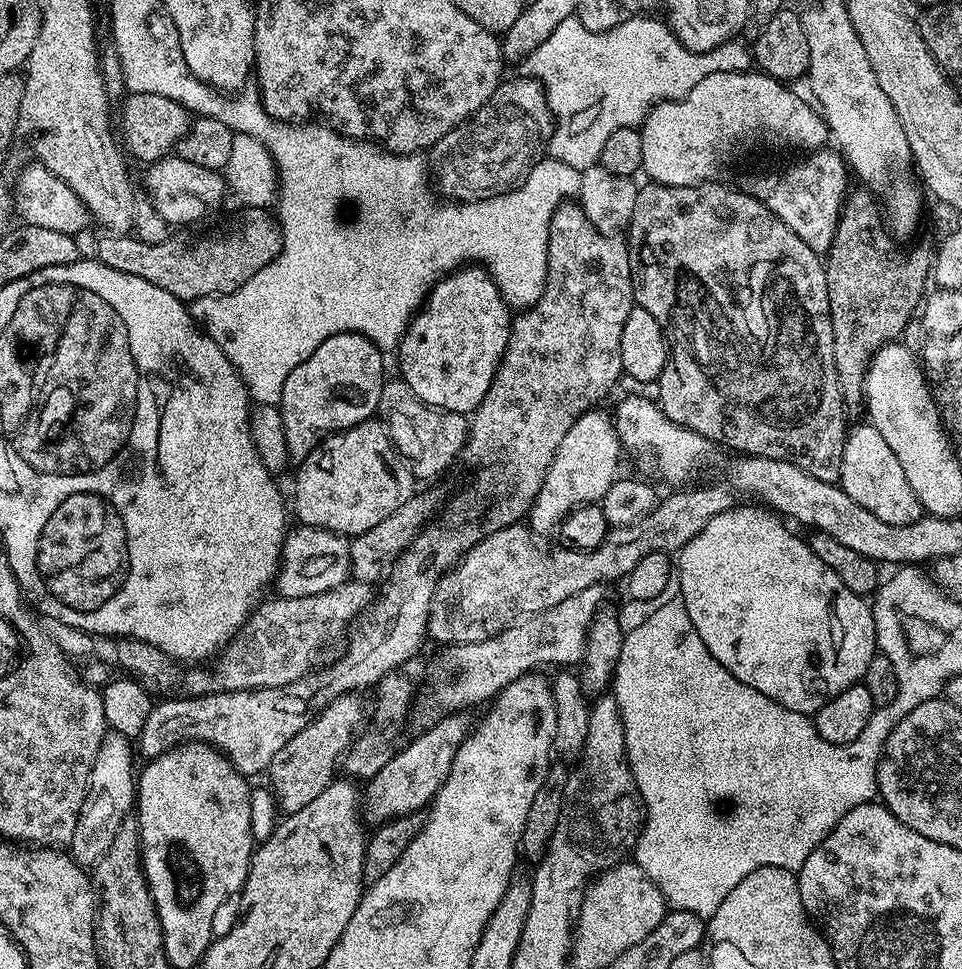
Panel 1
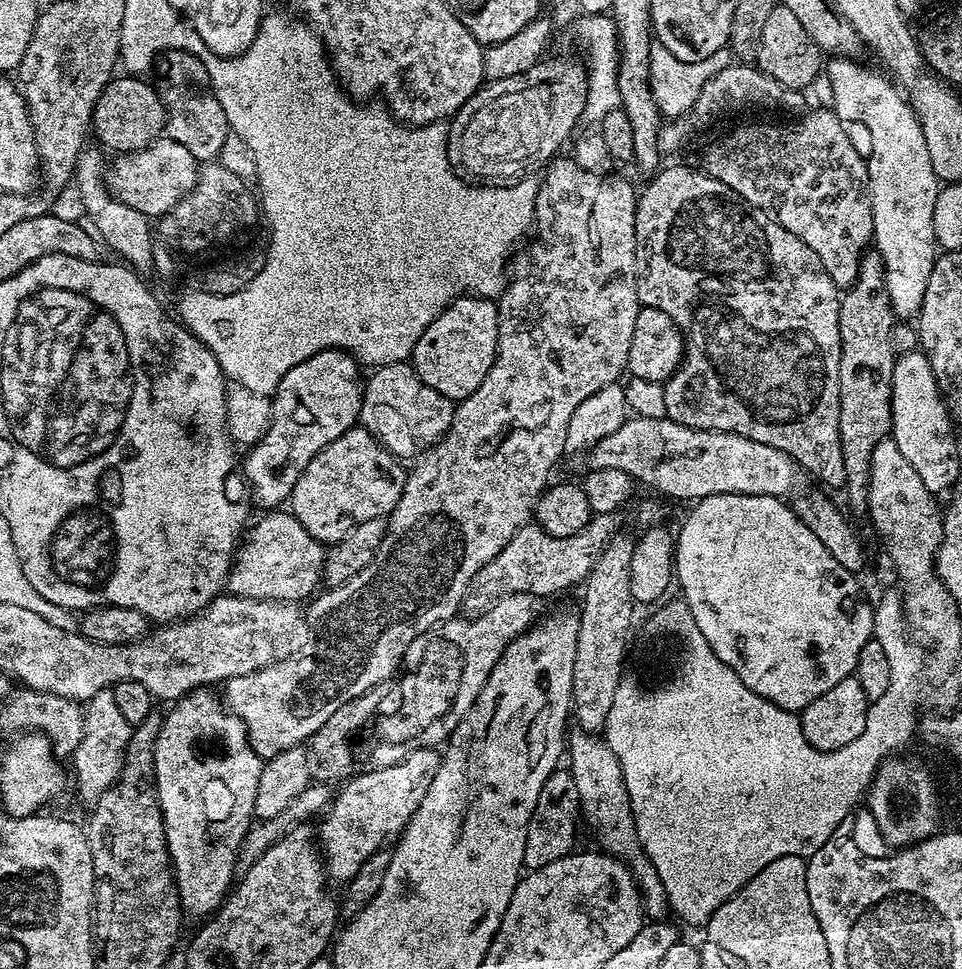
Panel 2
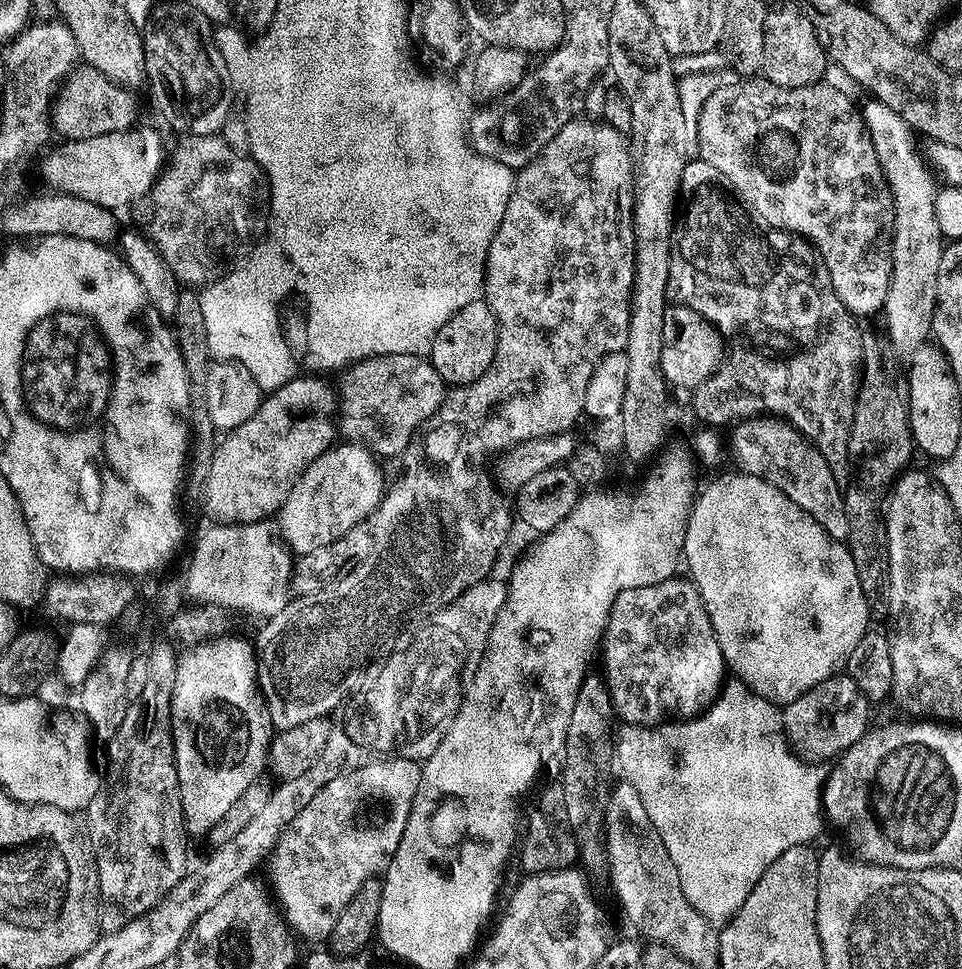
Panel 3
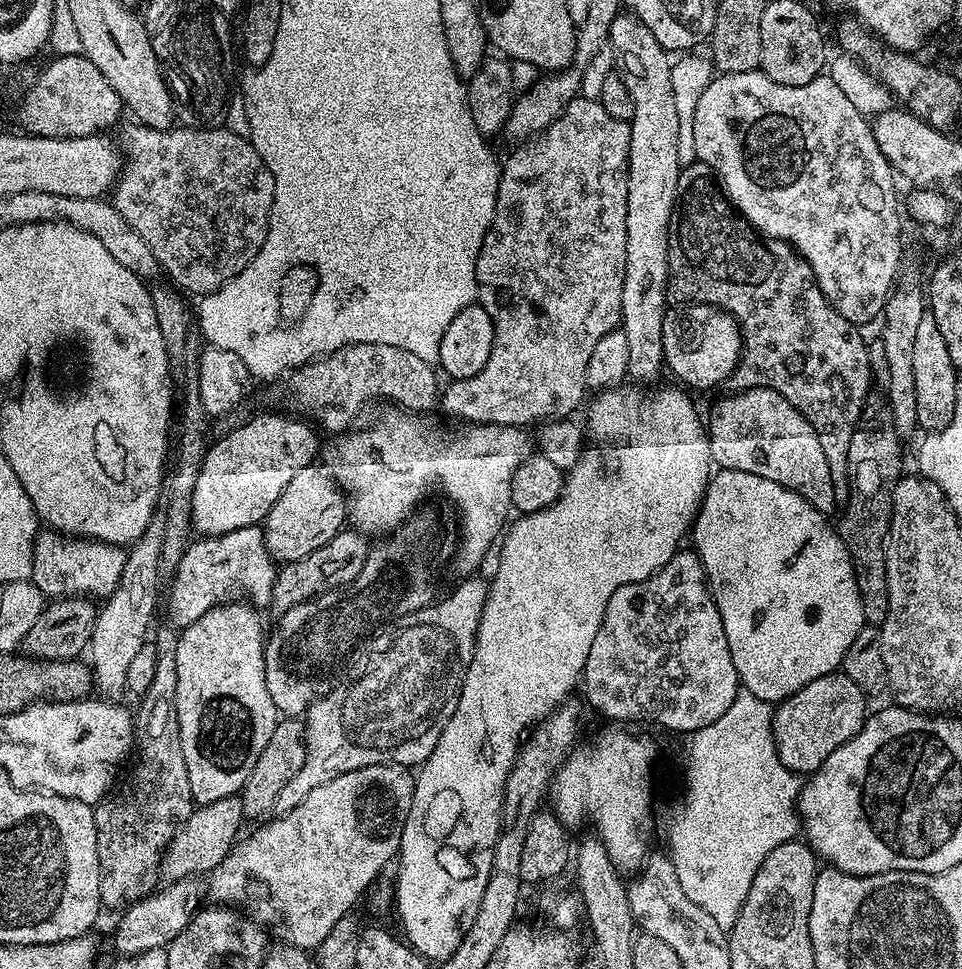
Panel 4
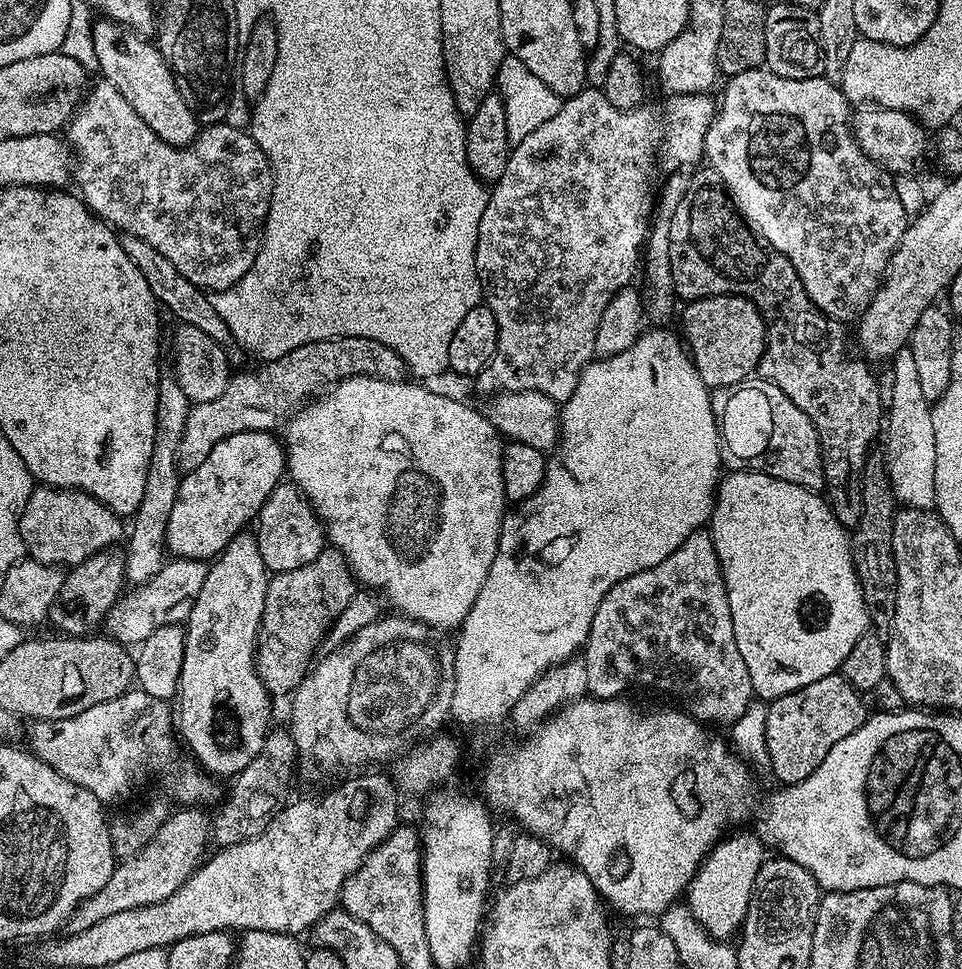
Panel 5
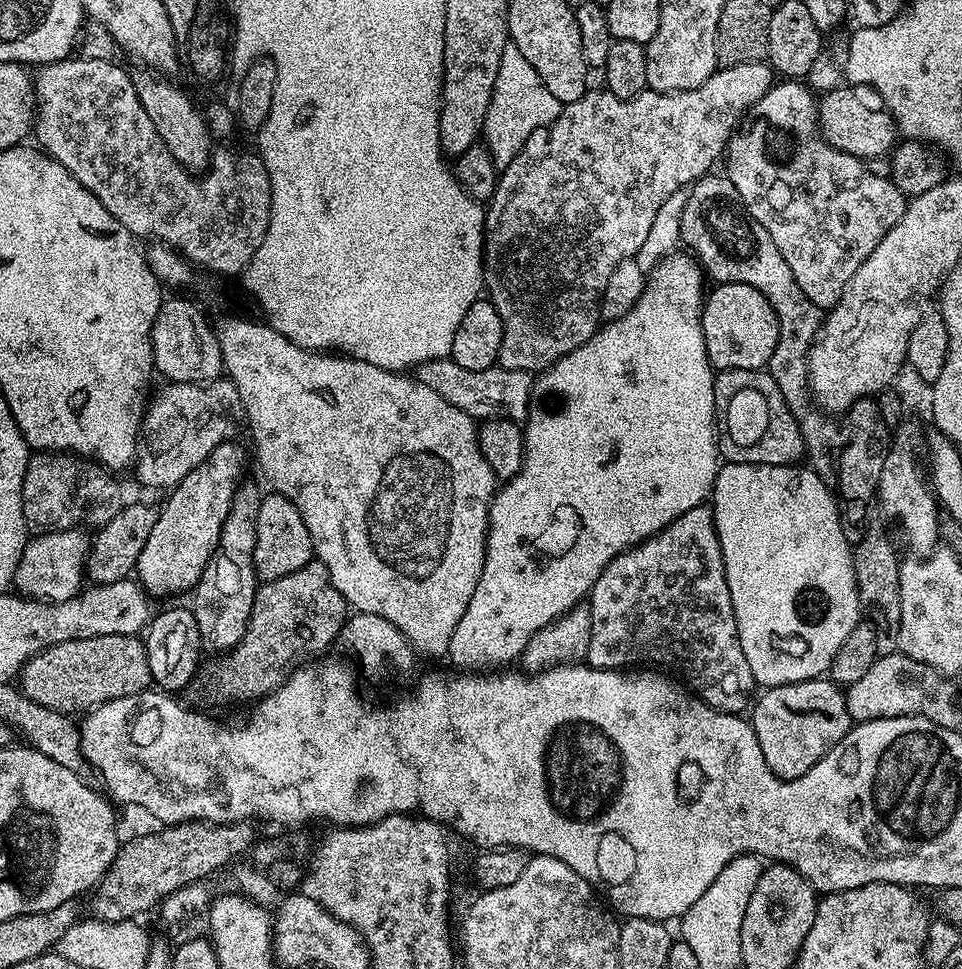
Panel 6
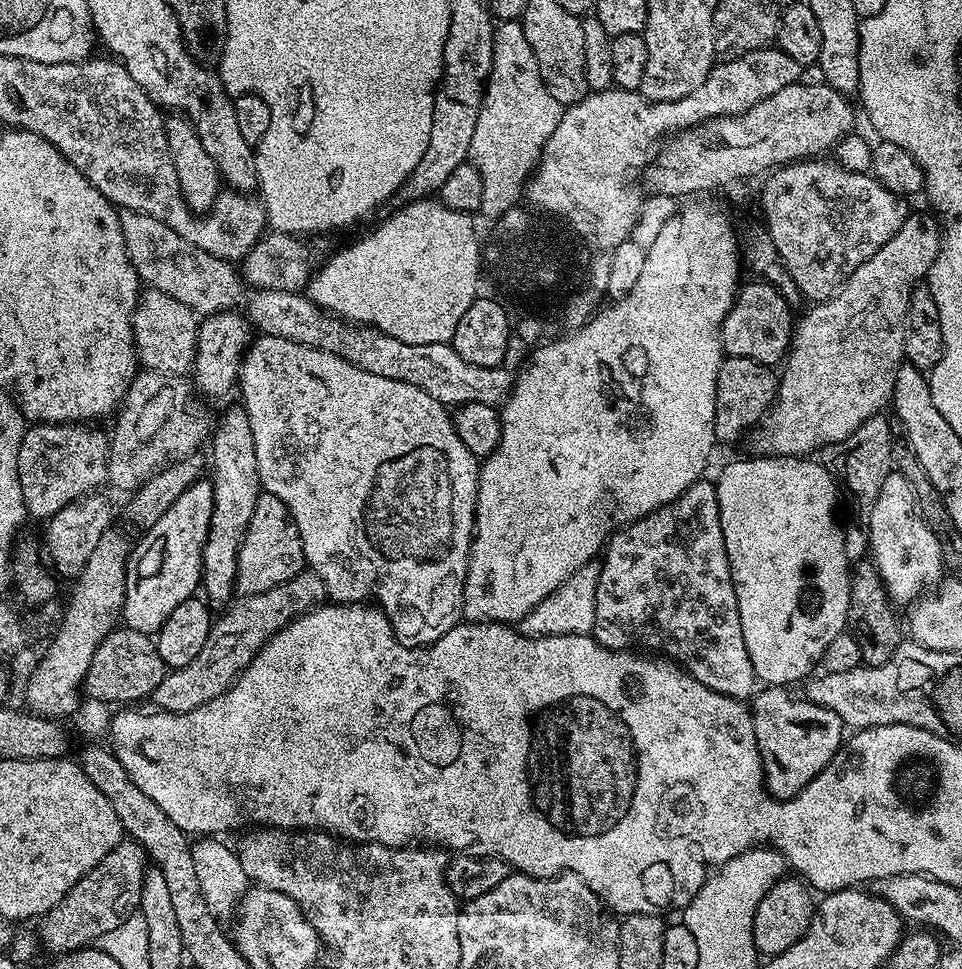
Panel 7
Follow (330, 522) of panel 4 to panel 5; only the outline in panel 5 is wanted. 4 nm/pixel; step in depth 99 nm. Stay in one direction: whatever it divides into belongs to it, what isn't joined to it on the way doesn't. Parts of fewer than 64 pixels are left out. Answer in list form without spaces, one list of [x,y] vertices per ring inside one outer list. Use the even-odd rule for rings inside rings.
[[[291,482],[277,484],[270,498],[266,498],[260,515],[254,521],[254,535],[262,562],[272,574],[298,570],[298,566],[314,562],[314,558],[318,558],[320,551],[326,547],[323,524],[317,520],[311,502]]]

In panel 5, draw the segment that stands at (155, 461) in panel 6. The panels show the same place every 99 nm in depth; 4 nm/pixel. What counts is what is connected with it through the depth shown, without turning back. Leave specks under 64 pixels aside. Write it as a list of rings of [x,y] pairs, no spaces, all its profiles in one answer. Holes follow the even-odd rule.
[[[339,336],[333,340],[322,342],[306,342],[306,346],[298,346],[298,350],[290,350],[277,360],[269,360],[253,372],[240,372],[231,377],[218,398],[210,402],[192,404],[186,418],[186,430],[182,434],[182,442],[178,450],[181,473],[192,472],[222,442],[222,438],[230,438],[230,434],[243,432],[267,432],[275,429],[289,415],[311,401],[317,394],[341,380],[352,376],[377,376],[383,380],[403,380],[406,369],[402,358],[390,350],[382,342],[374,338],[361,336]]]

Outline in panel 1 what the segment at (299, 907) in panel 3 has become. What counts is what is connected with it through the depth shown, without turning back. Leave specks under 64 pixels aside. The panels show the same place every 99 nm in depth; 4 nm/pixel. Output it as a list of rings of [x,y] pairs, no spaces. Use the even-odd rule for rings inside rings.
[[[454,712],[440,720],[429,723],[428,729],[421,736],[416,736],[408,745],[401,747],[371,776],[362,788],[362,816],[369,825],[375,826],[392,820],[395,816],[406,813],[420,812],[425,806],[431,805],[432,797],[442,786],[442,782],[450,774],[450,766],[454,762],[454,754],[458,754],[458,746],[470,731],[469,713]]]

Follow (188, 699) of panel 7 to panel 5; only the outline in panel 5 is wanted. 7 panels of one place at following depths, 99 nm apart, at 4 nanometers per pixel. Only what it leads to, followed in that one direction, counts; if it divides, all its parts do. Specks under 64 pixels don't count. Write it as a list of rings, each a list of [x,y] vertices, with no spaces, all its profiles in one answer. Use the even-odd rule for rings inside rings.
[[[331,546],[324,547],[314,562],[306,562],[306,566],[298,566],[298,570],[275,573],[269,579],[266,606],[262,610],[260,633],[256,639],[256,672],[273,697],[287,697],[304,681],[317,655],[316,647],[319,646],[320,639],[329,635],[334,621],[340,617],[342,610],[346,610],[346,606],[350,606],[357,591],[358,581],[348,568],[346,558]]]

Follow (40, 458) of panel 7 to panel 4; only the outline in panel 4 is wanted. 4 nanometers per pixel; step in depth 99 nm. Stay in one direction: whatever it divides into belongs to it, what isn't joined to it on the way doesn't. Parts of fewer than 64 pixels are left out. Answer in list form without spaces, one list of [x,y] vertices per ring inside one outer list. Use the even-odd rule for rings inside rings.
[[[44,530],[37,535],[36,539],[32,542],[32,583],[38,586],[38,590],[46,598],[61,598],[61,597],[83,597],[83,598],[107,598],[116,593],[118,582],[122,578],[122,566],[126,566],[126,558],[128,557],[127,551],[123,547],[115,544],[103,544],[100,540],[90,540],[87,538],[73,538],[63,535],[55,530]]]

